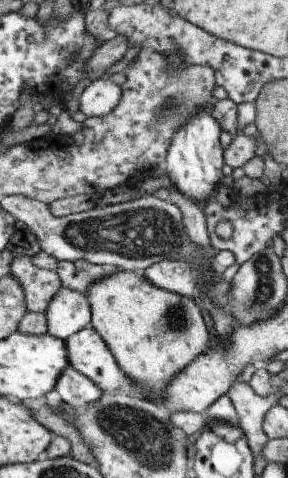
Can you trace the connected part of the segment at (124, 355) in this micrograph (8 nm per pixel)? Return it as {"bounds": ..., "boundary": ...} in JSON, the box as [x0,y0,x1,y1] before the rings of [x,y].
{"bounds":[89,269,210,402],"boundary":[[[120,269],[118,273],[113,273],[110,277],[103,277],[101,281],[95,281],[94,285],[90,286],[89,294],[90,305],[92,310],[92,324],[96,331],[106,339],[106,343],[113,351],[117,362],[121,365],[121,368],[134,380],[134,383],[146,394],[145,397],[151,402],[156,402],[156,398],[160,397],[166,388],[170,385],[171,381],[174,381],[175,377],[178,377],[179,373],[182,373],[183,369],[186,369],[189,365],[193,364],[195,357],[201,353],[207,353],[210,350],[209,347],[209,334],[207,334],[207,328],[205,328],[205,322],[203,322],[203,316],[199,312],[199,308],[195,306],[194,298],[187,298],[180,294],[159,288],[155,286],[146,276],[145,272],[130,271]]]}

